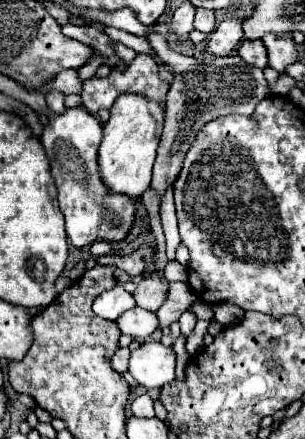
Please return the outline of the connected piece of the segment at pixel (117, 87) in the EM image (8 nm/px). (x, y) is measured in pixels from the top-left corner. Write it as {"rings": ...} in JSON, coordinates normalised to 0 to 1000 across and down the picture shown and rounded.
{"rings":[[[449,123],[443,137],[430,137],[410,159],[364,159],[357,173],[344,178],[325,178],[325,173],[305,173],[292,182],[272,187],[272,241],[311,260],[325,255],[331,246],[364,246],[370,232],[397,219],[397,214],[475,214],[489,219],[495,228],[541,228],[541,214],[554,205],[554,191],[521,173],[521,150],[515,141],[502,137],[502,128],[489,123]]]}

